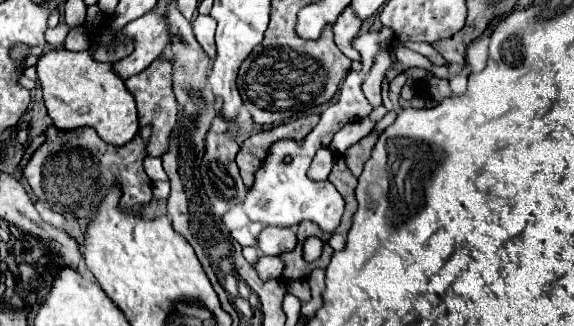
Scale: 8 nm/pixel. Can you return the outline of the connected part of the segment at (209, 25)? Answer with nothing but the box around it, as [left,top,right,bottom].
[193,16,217,60]

